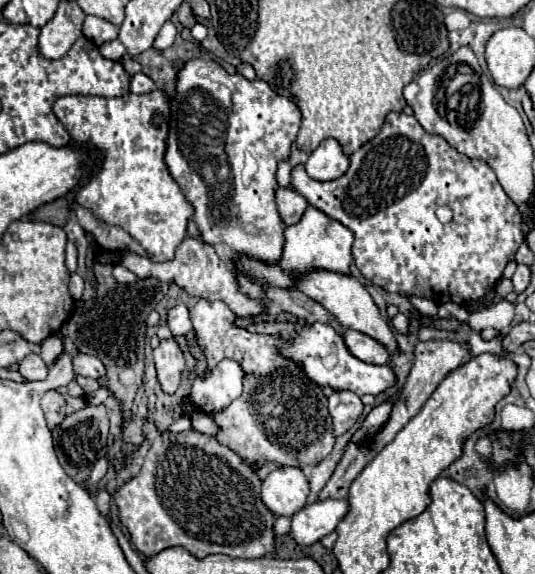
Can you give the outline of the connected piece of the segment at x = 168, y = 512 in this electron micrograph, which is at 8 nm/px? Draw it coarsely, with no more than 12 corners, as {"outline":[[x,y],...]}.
{"outline":[[144,424],[114,494],[144,556],[274,556],[256,470]]}

